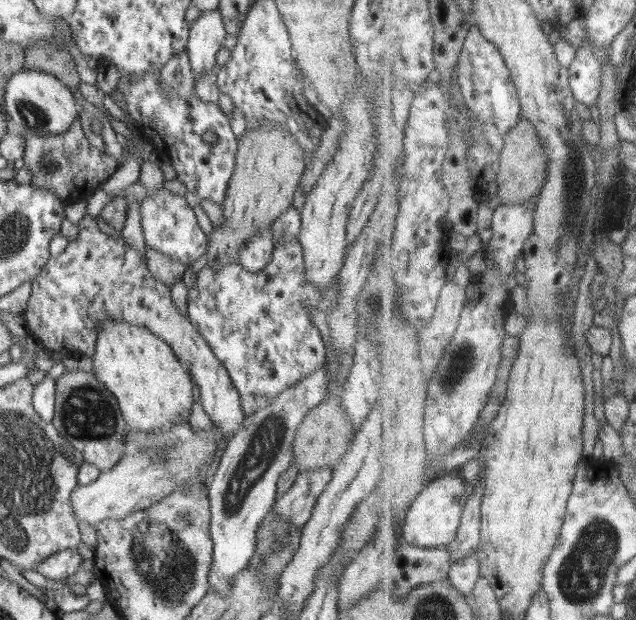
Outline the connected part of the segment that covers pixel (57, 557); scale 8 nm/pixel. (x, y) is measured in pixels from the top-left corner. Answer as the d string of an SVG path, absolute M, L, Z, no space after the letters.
M76 548L64 549L43 558L43 561L35 566L35 571L51 580L73 580L80 573L82 560Z

